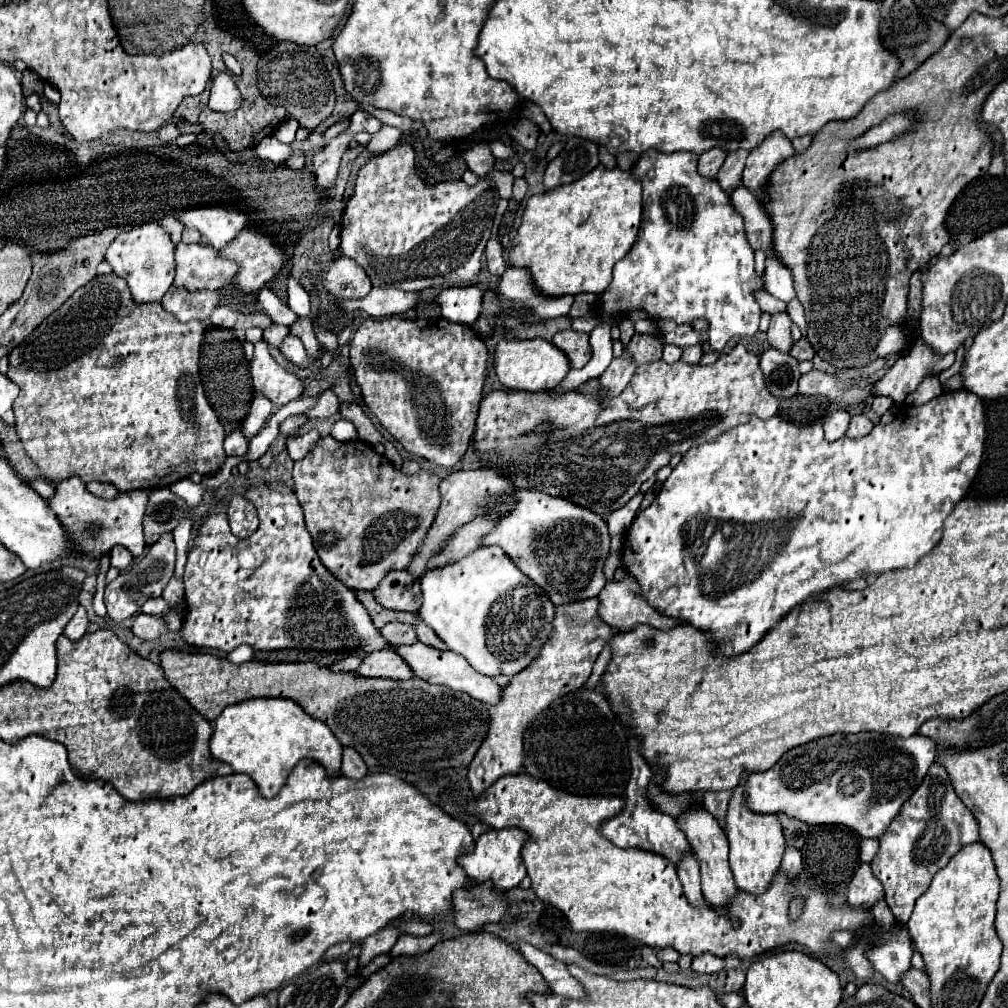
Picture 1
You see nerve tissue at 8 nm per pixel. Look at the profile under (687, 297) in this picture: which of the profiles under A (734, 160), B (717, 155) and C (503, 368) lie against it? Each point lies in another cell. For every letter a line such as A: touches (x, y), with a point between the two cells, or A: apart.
A: touches (721, 187)
B: touches (699, 172)
C: touches (566, 377)

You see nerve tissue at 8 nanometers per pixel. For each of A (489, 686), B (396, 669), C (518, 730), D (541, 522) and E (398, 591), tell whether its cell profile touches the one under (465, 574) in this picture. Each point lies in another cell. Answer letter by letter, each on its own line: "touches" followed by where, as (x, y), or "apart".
A: touches (469, 663)
B: apart
C: touches (542, 645)
D: touches (522, 571)
E: touches (422, 596)

